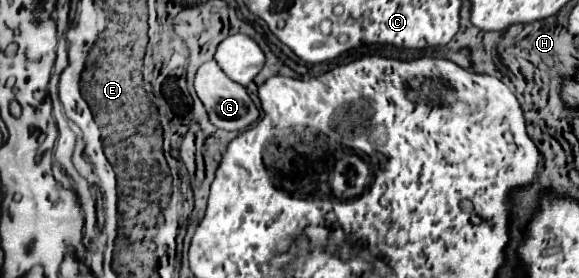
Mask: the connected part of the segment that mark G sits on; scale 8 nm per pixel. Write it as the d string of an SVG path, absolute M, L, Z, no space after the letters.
M210 60L198 68L196 78L194 78L194 88L196 88L196 94L208 112L210 122L220 130L244 130L252 122L256 122L260 116L254 102L250 100L246 88L232 82L230 78L224 78L224 72L218 68L218 64L214 60Z

